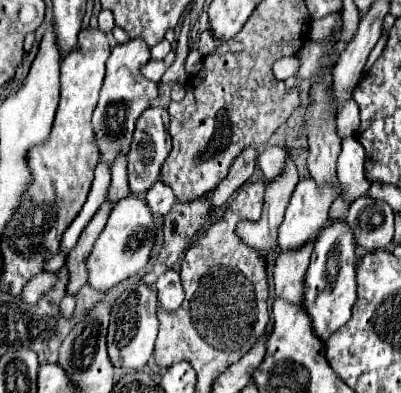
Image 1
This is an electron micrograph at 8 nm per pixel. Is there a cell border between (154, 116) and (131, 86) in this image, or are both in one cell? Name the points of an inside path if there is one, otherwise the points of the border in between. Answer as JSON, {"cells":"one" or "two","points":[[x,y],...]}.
{"cells":"two","points":[[127,156],[132,144],[136,121],[152,105]]}

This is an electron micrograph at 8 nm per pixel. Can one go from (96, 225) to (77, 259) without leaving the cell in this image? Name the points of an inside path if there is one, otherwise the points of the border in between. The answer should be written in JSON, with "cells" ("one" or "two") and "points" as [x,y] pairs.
{"cells":"one","points":[[85,242]]}

